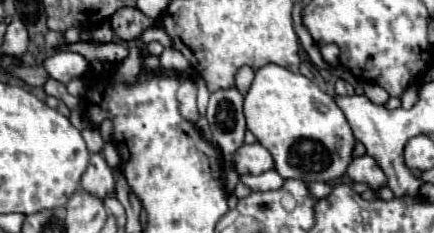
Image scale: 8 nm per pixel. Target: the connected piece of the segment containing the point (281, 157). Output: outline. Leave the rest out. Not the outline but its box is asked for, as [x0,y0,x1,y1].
[245,65,355,181]

